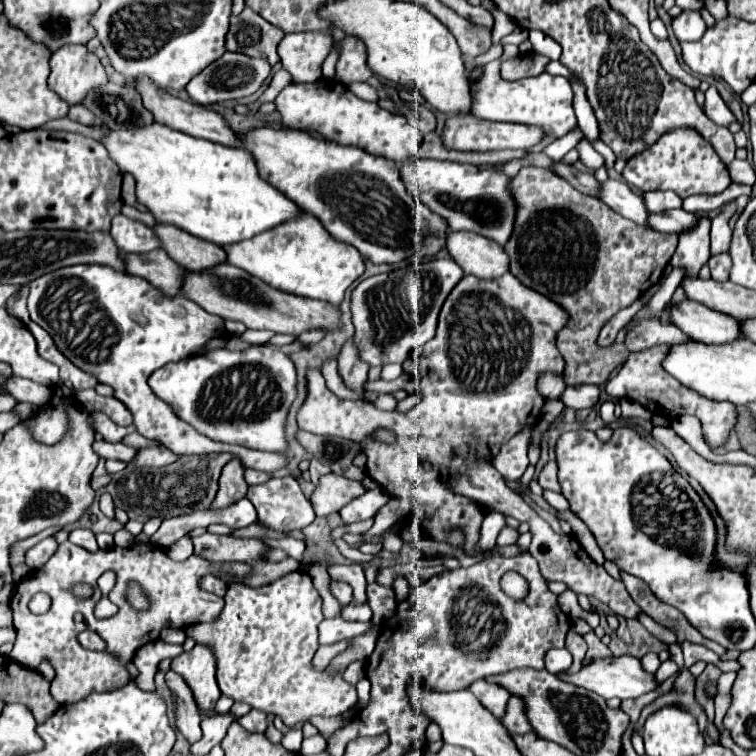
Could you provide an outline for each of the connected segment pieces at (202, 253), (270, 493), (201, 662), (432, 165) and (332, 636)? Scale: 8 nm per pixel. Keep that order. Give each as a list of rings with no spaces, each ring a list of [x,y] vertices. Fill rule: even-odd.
[[[157,224],[153,226],[153,230],[159,242],[163,242],[163,250],[169,254],[169,258],[179,262],[179,266],[183,266],[185,270],[199,272],[227,260],[227,254],[221,246],[191,236],[177,226]]]
[[[285,476],[285,478],[269,478],[265,484],[259,486],[249,486],[247,498],[251,500],[251,504],[257,510],[259,522],[271,530],[279,530],[279,532],[291,532],[291,530],[303,530],[305,526],[309,526],[315,520],[315,512],[311,502],[303,496],[299,484],[295,478]]]
[[[195,646],[191,652],[183,652],[171,660],[171,670],[177,672],[193,692],[201,716],[215,708],[221,690],[215,680],[215,658],[205,646]]]
[[[415,160],[403,164],[403,182],[407,184],[407,190],[431,212],[447,218],[451,230],[477,232],[499,242],[501,246],[509,240],[515,220],[515,204],[507,190],[509,180],[511,178],[501,172],[479,170],[471,164],[441,160]]]
[[[341,616],[333,618],[333,620],[323,620],[319,624],[319,644],[335,644],[339,640],[349,640],[355,638],[363,632],[367,632],[373,624],[367,622],[347,622]]]

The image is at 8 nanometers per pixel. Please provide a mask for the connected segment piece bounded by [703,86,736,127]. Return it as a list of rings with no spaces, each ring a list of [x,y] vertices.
[[[709,86],[709,90],[705,92],[703,111],[709,119],[719,126],[728,127],[736,119],[723,98],[719,96],[715,86]]]

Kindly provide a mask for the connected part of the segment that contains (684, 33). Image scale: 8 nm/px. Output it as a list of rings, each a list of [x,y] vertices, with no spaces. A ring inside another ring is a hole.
[[[699,10],[681,12],[679,16],[673,18],[671,28],[673,28],[673,34],[677,40],[687,40],[687,42],[699,40],[707,30],[703,18],[699,16]]]

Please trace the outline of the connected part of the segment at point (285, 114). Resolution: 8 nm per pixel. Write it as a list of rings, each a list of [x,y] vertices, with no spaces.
[[[325,78],[311,84],[289,84],[275,98],[275,106],[285,128],[319,132],[327,140],[347,146],[359,146],[361,150],[367,150],[367,154],[383,156],[397,164],[417,156],[417,150],[423,144],[423,134],[419,132],[419,128],[409,126],[409,120],[403,114],[393,114],[389,110],[383,110],[377,102],[357,98],[345,84],[337,80]]]

